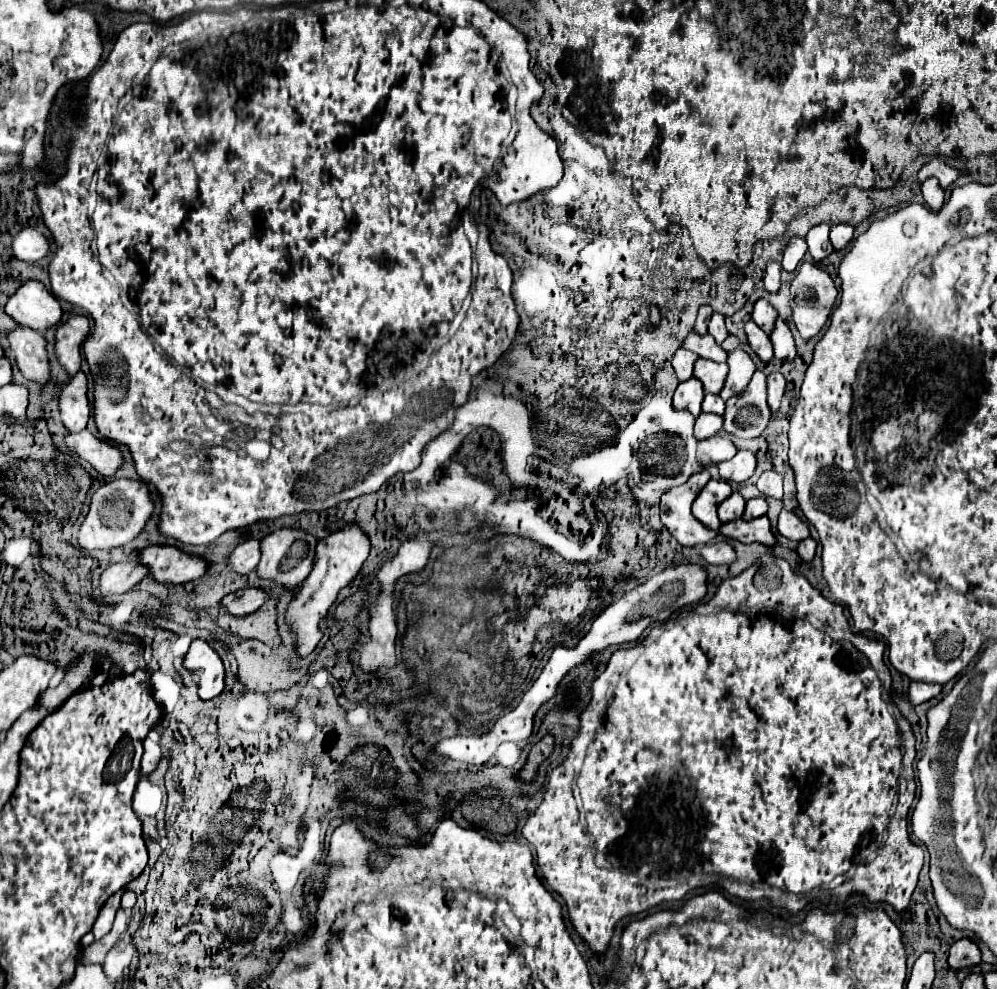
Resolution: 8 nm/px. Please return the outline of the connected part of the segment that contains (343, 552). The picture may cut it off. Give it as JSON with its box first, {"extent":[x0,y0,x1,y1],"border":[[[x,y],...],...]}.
{"extent":[285,525,369,659],"border":[[[355,525],[345,527],[343,531],[337,531],[317,543],[313,569],[311,569],[309,577],[303,581],[301,589],[295,593],[295,597],[289,603],[287,613],[285,613],[287,631],[295,635],[295,657],[297,659],[305,659],[309,653],[315,651],[315,647],[323,639],[323,631],[321,631],[319,623],[323,619],[327,619],[329,607],[337,599],[337,593],[353,581],[353,577],[359,573],[363,561],[367,559],[367,555],[369,555],[369,539]]]}

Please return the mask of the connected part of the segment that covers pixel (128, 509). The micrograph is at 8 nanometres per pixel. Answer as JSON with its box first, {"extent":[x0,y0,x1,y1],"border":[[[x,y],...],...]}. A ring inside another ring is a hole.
{"extent":[79,479,153,549],"border":[[[111,479],[105,485],[101,485],[91,497],[89,513],[85,515],[79,527],[79,547],[81,549],[121,547],[139,535],[139,531],[145,527],[151,515],[153,515],[153,503],[149,499],[149,491],[143,481]]]}

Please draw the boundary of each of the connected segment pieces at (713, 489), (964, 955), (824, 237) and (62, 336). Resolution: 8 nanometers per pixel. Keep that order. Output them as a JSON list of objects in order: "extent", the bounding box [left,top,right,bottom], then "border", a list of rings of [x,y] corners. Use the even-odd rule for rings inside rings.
[{"extent":[693,481,731,531],"border":[[[709,481],[703,491],[699,493],[699,497],[693,503],[693,515],[707,527],[711,527],[713,531],[717,531],[717,527],[721,525],[719,517],[717,517],[717,507],[723,499],[727,499],[731,495],[731,485],[727,481]]]},{"extent":[949,939,981,971],"border":[[[959,939],[951,945],[951,951],[949,951],[949,967],[951,969],[957,971],[963,967],[979,965],[979,963],[981,963],[981,953],[973,941]]]},{"extent":[807,223,833,261],"border":[[[821,223],[821,225],[815,225],[809,233],[807,233],[807,245],[809,245],[809,253],[815,261],[821,261],[825,259],[827,255],[833,253],[833,245],[829,241],[829,225],[827,223]]]},{"extent":[55,315,89,375],"border":[[[83,315],[69,317],[55,331],[55,355],[69,375],[75,375],[81,369],[83,361],[81,345],[87,333],[89,333],[89,321]]]}]

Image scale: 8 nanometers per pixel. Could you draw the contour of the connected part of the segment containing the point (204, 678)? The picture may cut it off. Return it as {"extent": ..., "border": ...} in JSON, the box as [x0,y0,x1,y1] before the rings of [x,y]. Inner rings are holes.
{"extent":[183,639,225,701],"border":[[[195,639],[183,659],[183,667],[189,669],[191,673],[199,673],[197,685],[199,685],[199,699],[207,701],[213,699],[217,695],[221,695],[225,683],[225,671],[223,671],[223,663],[219,659],[219,655],[207,645],[207,641],[203,639]]]}

